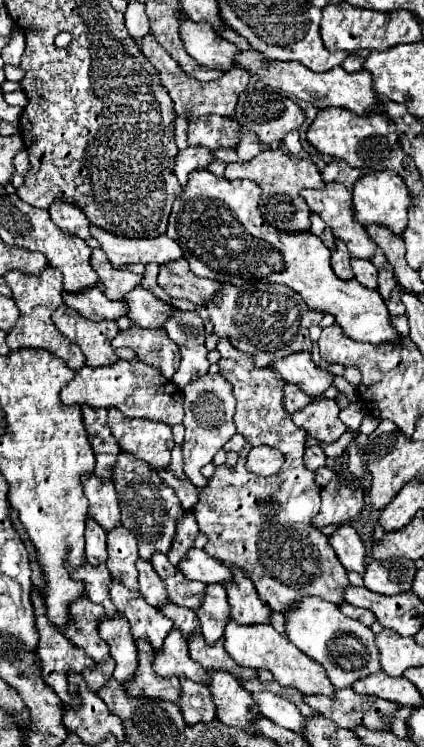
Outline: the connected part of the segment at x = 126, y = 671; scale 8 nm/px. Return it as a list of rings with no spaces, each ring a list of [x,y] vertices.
[[[120,614],[112,620],[104,618],[104,622],[100,622],[100,638],[104,638],[104,642],[110,646],[110,654],[116,660],[114,678],[122,684],[132,682],[138,670],[138,656],[128,622],[124,622]]]

